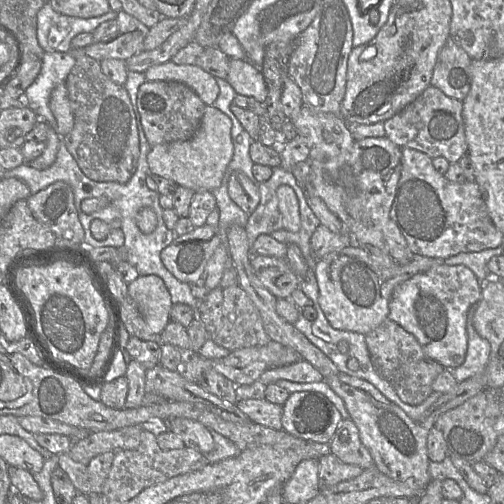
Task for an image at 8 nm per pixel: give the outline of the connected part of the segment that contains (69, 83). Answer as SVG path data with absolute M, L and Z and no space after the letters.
M86 54L76 58L65 81L74 126L61 138L88 178L126 183L136 171L140 154L136 117L126 88L105 76L100 62Z

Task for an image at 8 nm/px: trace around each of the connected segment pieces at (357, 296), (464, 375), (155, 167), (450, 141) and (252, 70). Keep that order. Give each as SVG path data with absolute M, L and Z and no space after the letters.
M354 242L314 260L319 304L334 329L366 335L388 318L389 301L395 287L416 274L425 273L444 263L444 260L415 255L405 265L394 264L392 268L386 269L373 262L370 254Z
M474 305L469 309L467 318L468 345L466 357L462 365L450 369L452 375L458 383L480 375L484 372L490 355L490 344L482 338L474 329L473 316L476 310Z
M213 105L206 106L199 128L191 139L151 147L147 155L150 173L172 180L177 186L184 186L194 191L213 191L226 177L226 170L233 157L231 128L232 121L225 113Z
M430 85L403 110L384 121L385 136L400 148L408 147L418 150L427 154L432 159L444 157L450 163L458 162L468 151L462 110L463 101L448 97L440 89Z
M230 58L226 81L237 94L250 96L258 102L265 102L268 89L261 69L248 60Z

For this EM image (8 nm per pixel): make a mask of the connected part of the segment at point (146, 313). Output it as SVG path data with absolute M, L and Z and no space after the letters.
M156 275L139 276L128 284L128 295L150 330L159 336L171 320L173 306L164 281Z

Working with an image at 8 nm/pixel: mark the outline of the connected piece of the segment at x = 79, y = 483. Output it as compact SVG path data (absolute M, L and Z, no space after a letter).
M108 451L95 456L88 463L80 463L74 461L68 453L61 453L58 454L58 465L68 475L79 493L85 495L101 493L114 455L114 451Z

